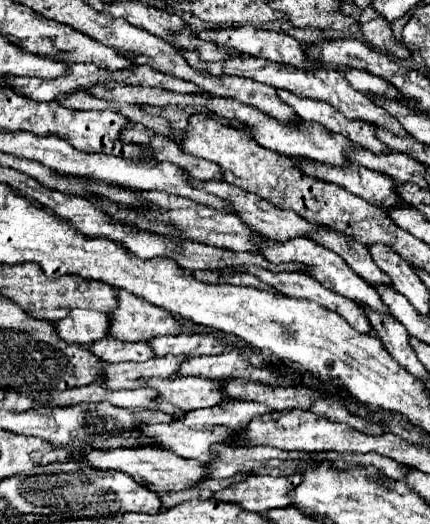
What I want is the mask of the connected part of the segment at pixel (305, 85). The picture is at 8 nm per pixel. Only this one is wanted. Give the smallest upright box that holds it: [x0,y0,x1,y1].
[178,48,408,136]

